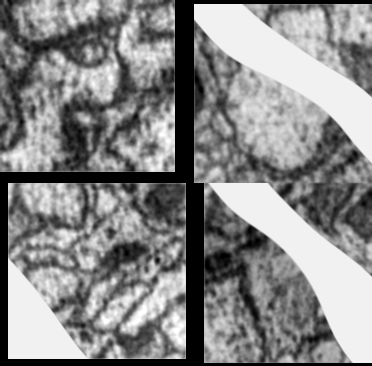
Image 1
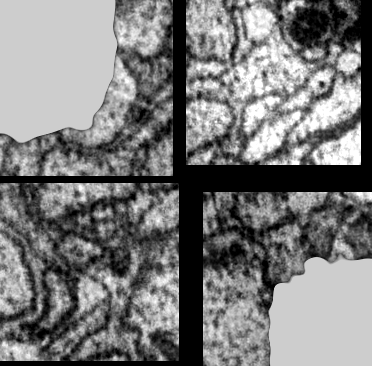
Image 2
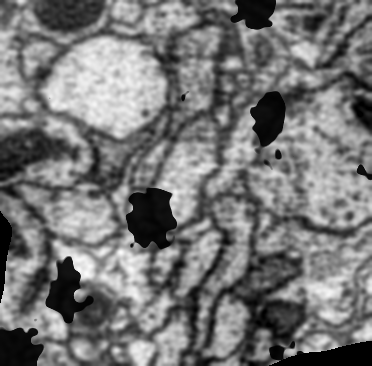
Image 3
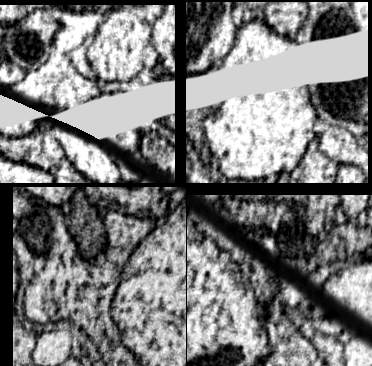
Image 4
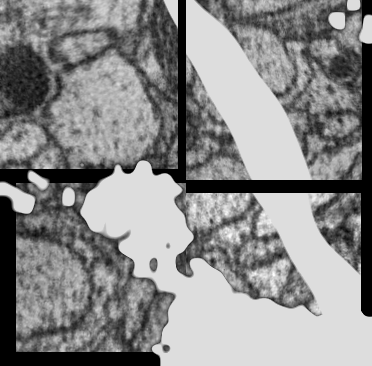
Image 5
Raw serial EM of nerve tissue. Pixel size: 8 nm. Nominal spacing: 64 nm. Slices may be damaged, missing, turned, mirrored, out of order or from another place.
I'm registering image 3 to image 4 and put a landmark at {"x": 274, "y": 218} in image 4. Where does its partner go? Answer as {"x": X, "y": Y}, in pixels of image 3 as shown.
{"x": 199, "y": 64}

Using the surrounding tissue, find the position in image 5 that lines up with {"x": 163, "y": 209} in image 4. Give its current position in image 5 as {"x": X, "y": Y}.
{"x": 231, "y": 259}

